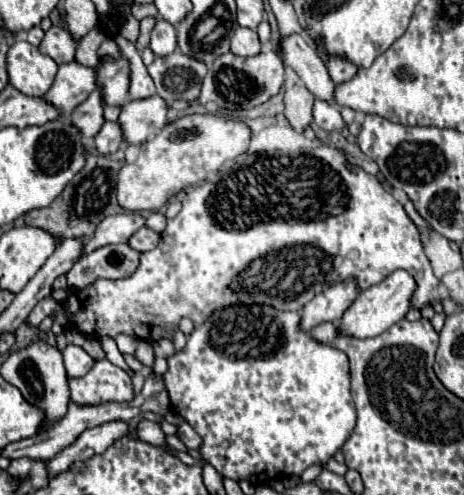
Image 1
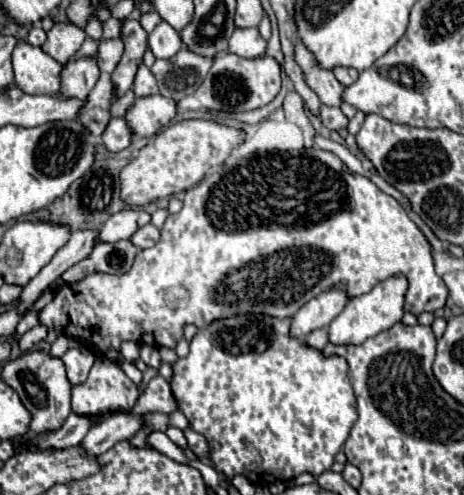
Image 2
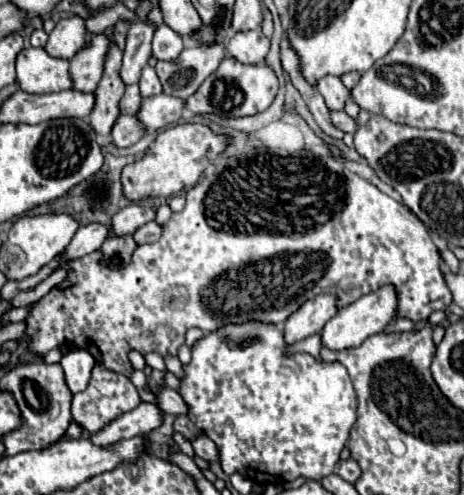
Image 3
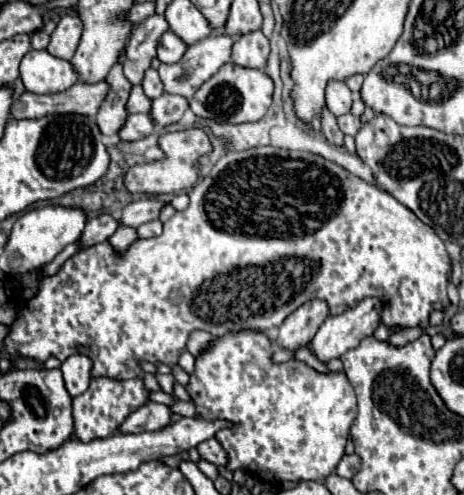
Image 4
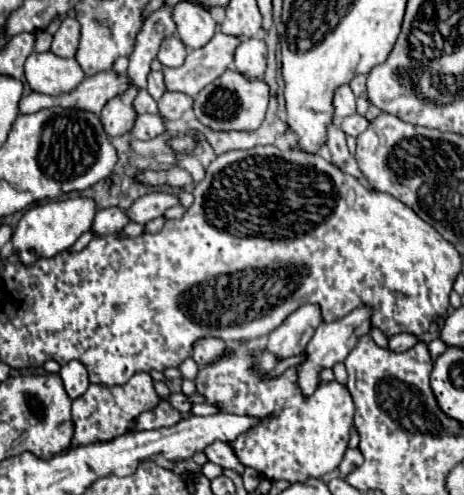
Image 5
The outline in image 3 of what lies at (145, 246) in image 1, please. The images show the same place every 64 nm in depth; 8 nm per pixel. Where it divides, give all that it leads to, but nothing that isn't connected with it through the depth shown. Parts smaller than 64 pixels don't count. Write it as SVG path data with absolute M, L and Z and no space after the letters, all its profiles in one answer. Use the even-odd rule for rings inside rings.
M148 222L144 226L140 226L136 232L134 232L134 240L138 244L146 244L146 242L156 242L162 234L162 226L158 222Z

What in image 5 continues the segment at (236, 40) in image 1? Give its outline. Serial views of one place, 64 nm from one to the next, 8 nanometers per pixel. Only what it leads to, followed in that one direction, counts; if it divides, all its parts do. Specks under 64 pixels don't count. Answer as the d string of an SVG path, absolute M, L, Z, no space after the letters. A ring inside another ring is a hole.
M256 38L244 40L236 48L234 68L248 76L248 80L262 80L266 72L266 44Z

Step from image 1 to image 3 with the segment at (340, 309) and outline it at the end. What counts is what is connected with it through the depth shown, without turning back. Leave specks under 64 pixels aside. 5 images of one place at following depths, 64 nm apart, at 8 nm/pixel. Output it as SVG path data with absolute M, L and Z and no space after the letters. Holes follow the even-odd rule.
M320 294L314 300L304 302L286 322L284 322L284 340L286 344L294 344L312 334L318 334L324 324L336 314L334 296Z

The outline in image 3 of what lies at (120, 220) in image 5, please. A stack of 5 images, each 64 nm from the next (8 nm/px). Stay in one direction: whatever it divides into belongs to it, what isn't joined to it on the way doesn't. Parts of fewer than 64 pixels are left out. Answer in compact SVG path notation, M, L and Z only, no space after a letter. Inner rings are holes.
M92 222L92 224L82 226L72 238L72 242L66 246L66 250L60 254L62 262L68 262L72 258L82 258L98 250L106 238L108 238L108 224Z

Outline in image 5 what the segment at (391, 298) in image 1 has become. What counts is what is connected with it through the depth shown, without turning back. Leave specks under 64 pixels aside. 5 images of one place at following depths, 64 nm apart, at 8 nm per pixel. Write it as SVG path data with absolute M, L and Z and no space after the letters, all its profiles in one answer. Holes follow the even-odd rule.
M366 306L352 310L348 316L344 316L344 318L338 320L338 322L330 322L330 324L324 324L324 322L322 322L322 324L318 326L316 334L312 336L312 340L310 340L308 346L306 346L306 360L302 360L302 362L296 366L296 376L298 376L296 384L298 384L298 388L302 388L302 394L304 394L306 398L312 396L314 390L318 388L318 384L320 384L320 372L322 372L324 368L332 368L332 366L338 364L338 362L344 362L344 358L346 358L346 356L350 354L350 350L356 346L358 338L360 338L362 334L366 334L366 332L370 332L370 310L368 310Z

